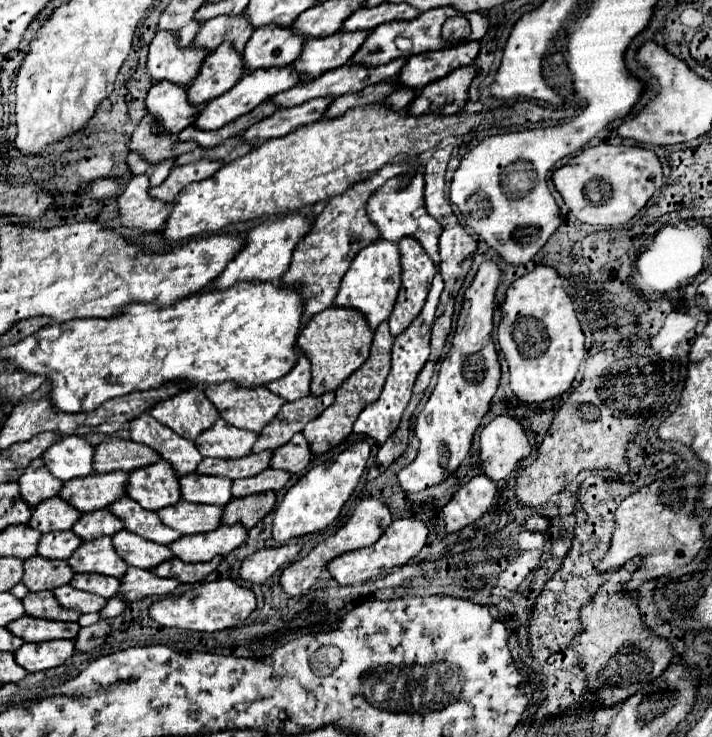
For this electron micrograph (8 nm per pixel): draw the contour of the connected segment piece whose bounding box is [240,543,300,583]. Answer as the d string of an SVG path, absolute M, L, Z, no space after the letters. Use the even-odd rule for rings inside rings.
M288 543L280 547L270 547L270 549L260 549L252 555L248 555L242 561L240 567L240 577L250 583L264 583L268 577L272 577L282 565L292 563L300 553L298 543Z

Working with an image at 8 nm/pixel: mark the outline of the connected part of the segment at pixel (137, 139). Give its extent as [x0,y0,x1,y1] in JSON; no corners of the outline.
[128,115,196,163]

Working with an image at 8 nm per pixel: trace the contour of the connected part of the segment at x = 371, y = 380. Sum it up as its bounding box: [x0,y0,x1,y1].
[304,321,392,455]

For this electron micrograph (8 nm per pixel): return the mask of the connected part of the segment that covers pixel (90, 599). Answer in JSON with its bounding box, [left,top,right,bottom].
[54,585,106,613]

